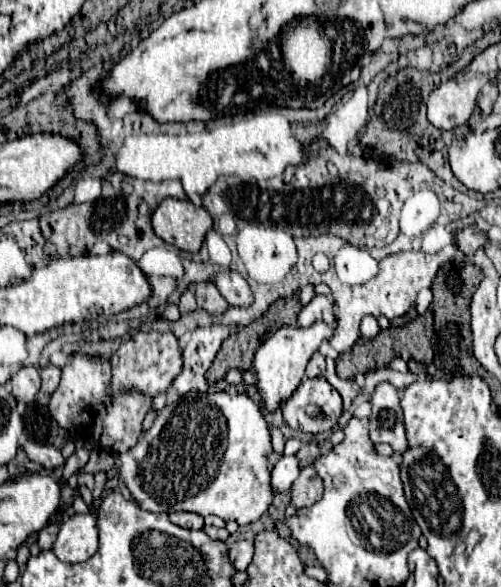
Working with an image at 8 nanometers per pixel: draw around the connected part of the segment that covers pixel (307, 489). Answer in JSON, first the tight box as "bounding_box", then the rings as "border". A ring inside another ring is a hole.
{"bounding_box":[291,466,323,508],"border":[[[313,466],[303,468],[299,478],[291,486],[291,504],[295,508],[311,506],[319,500],[319,494],[323,494],[323,482],[315,474],[315,468]]]}

